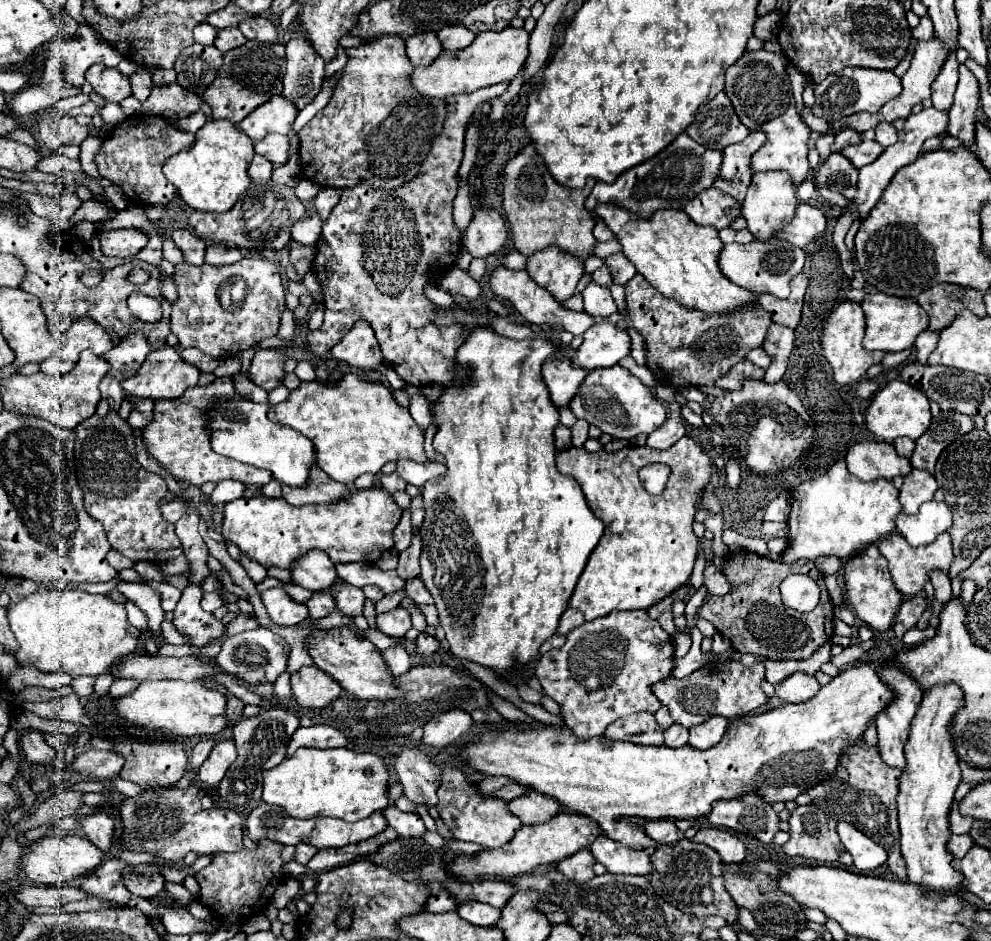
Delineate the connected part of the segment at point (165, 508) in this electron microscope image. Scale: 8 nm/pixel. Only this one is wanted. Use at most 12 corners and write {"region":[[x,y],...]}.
{"region":[[180,499],[162,505],[162,517],[170,523],[186,511]]}

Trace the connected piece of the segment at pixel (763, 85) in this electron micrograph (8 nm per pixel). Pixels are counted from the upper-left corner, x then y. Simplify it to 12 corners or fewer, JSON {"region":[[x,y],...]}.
{"region":[[746,51],[726,95],[768,133],[752,173],[806,181],[810,127],[794,107],[784,53]]}

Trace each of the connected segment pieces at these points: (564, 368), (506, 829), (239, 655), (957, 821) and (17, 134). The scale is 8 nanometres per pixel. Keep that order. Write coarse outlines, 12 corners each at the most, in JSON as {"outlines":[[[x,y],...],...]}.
{"outlines":[[[568,357],[544,363],[542,377],[558,409],[570,405],[584,369]],[[458,767],[442,771],[438,813],[454,839],[498,849],[522,825]],[[270,629],[238,633],[216,657],[242,681],[276,681],[290,647]],[[954,801],[950,809],[952,833],[968,833],[972,827],[970,817],[958,815]],[[16,129],[4,135],[6,139],[34,147],[36,139],[26,129]]]}

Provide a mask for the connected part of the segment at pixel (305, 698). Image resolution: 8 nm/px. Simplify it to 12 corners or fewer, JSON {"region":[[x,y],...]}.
{"region":[[316,665],[292,677],[292,693],[302,707],[326,707],[340,685]]}

